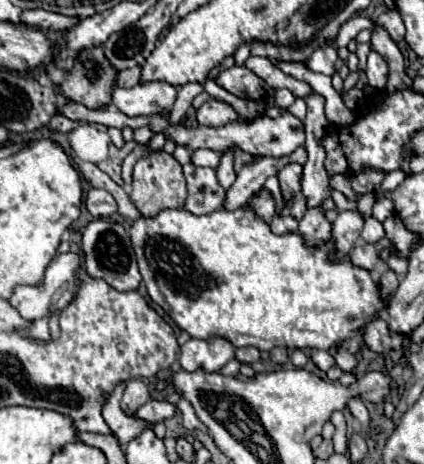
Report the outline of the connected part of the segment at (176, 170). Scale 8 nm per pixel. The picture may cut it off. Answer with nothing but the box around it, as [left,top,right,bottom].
[130,151,186,217]

